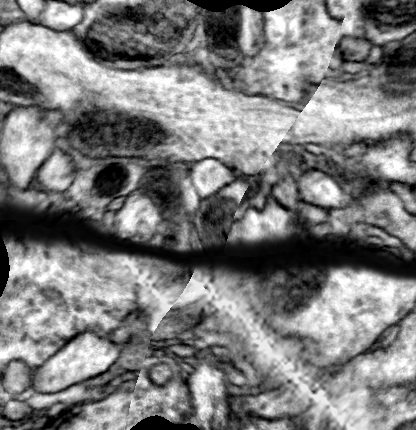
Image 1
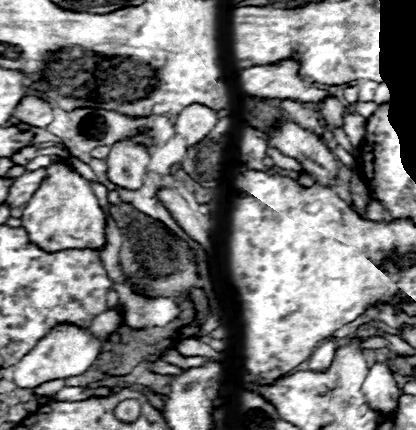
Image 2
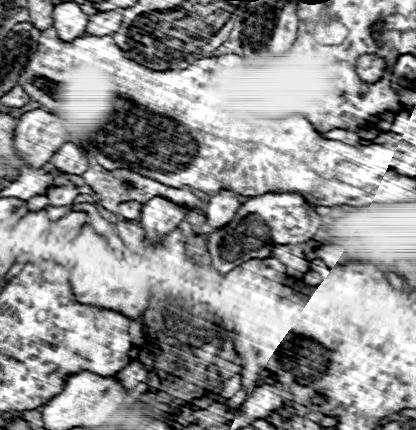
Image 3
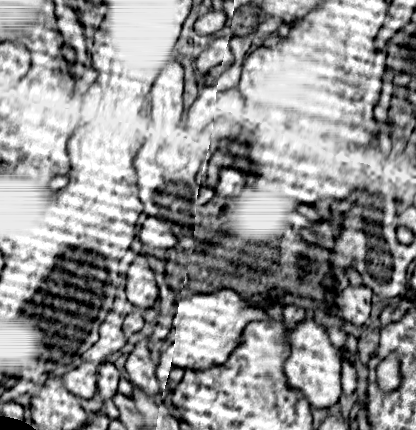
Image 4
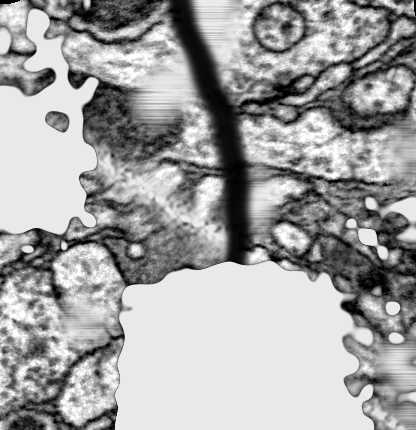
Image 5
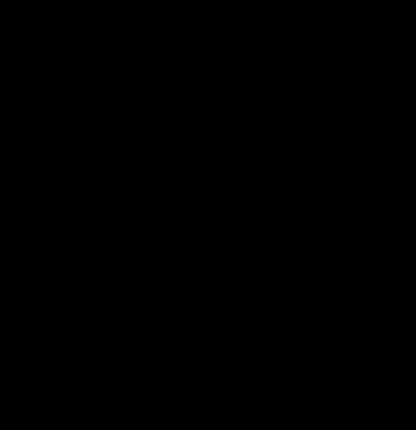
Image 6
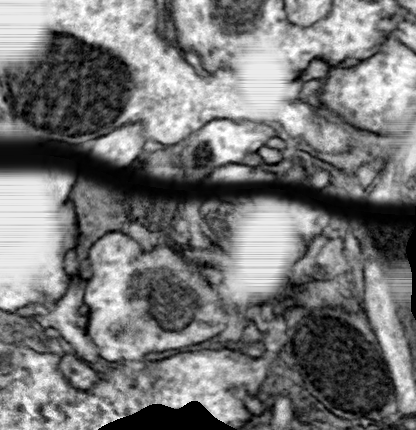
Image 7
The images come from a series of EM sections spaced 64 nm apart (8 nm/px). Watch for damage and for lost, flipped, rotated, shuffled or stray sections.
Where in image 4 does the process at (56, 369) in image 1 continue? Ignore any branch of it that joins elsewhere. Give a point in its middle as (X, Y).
(314, 367)

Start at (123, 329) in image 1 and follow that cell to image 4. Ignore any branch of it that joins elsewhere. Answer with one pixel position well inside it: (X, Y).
(292, 313)

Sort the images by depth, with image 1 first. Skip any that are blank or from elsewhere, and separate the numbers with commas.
1, 2, 3, 4, 5, 7

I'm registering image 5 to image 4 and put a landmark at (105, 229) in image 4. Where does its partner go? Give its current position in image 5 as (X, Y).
(203, 136)

